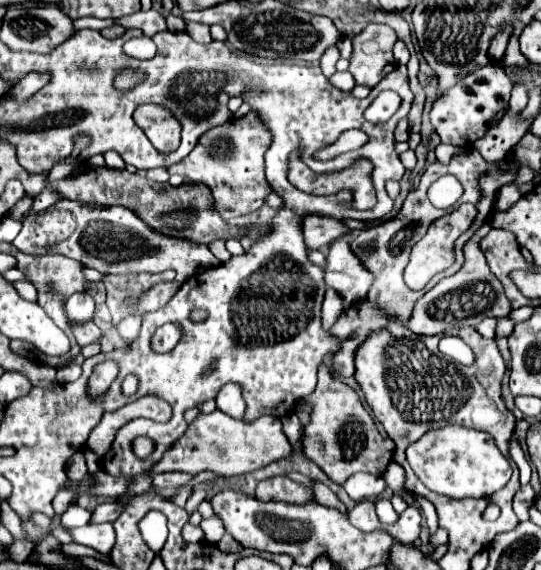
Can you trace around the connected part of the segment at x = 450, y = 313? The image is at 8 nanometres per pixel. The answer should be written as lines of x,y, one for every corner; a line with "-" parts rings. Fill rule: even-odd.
484,223
474,237
466,243
464,253
466,253
466,263
464,267
452,275
442,279
434,289
430,289
424,297
420,297
414,303
410,319
404,321
404,327
416,335
442,335
450,329
458,327
476,327
484,317
504,317
510,313
510,301
504,295
504,287
500,281
492,275
490,267
486,265
486,257
480,249
480,239
482,235
487,235
491,230
489,223
-
486,283
490,285
492,291
486,291

